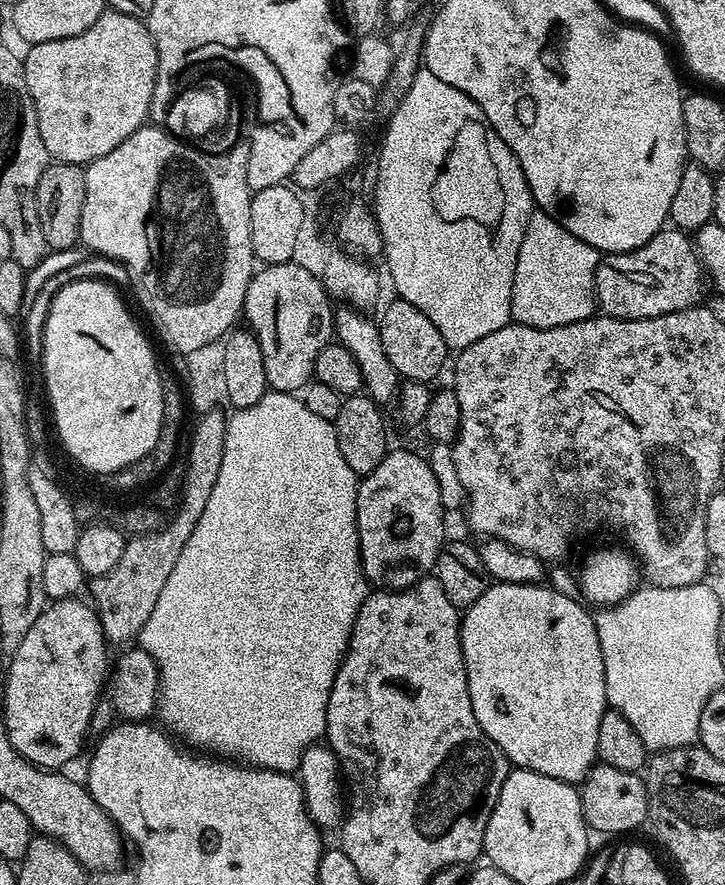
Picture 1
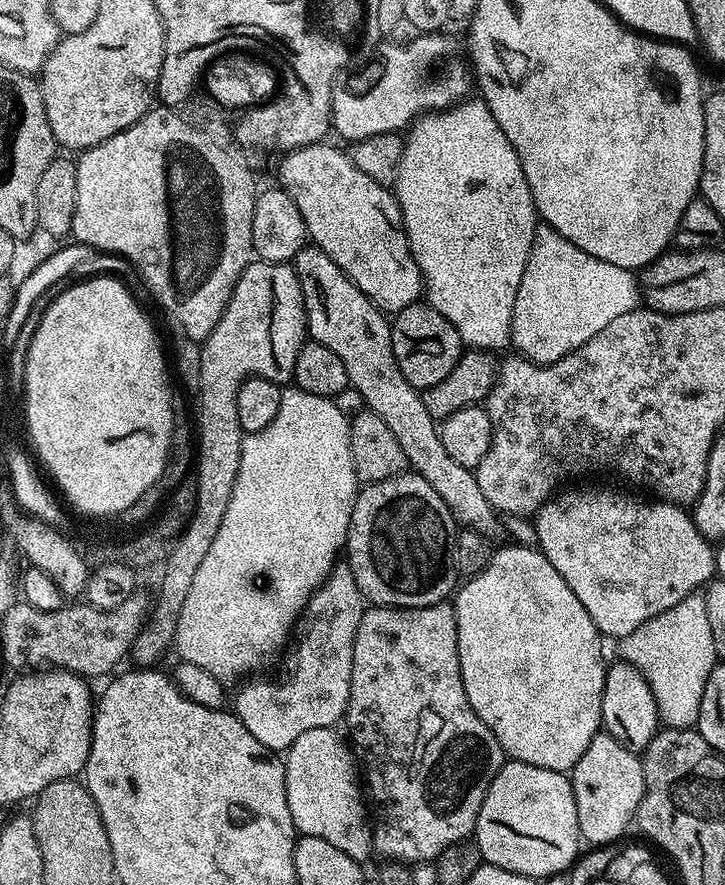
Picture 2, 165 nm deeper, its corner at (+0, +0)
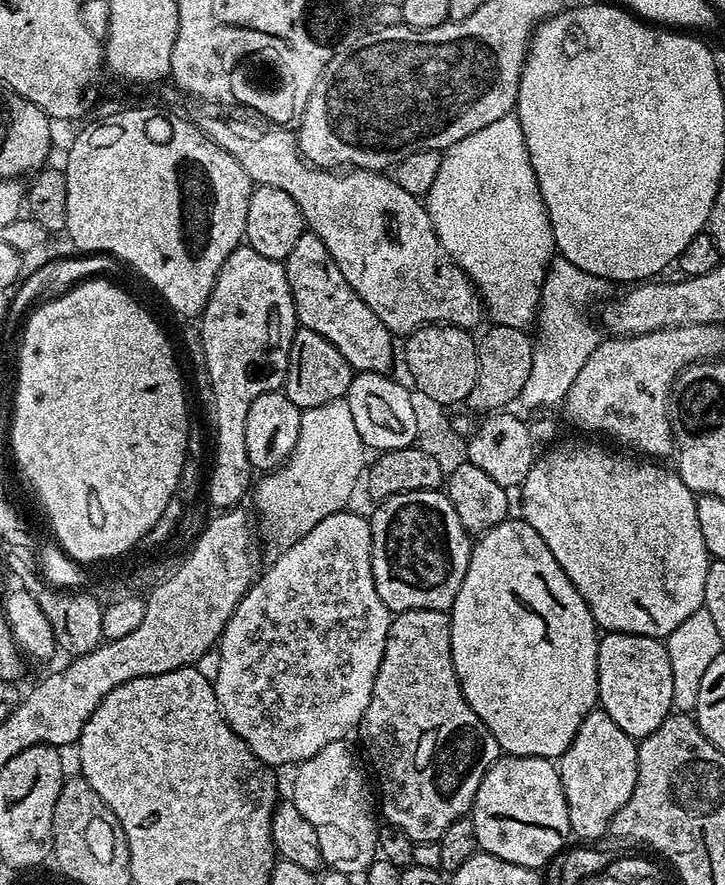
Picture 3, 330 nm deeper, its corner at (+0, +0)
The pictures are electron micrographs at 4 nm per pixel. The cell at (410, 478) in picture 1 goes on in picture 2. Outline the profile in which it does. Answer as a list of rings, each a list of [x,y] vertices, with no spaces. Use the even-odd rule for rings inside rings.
[[[405,470],[399,476],[363,485],[357,491],[348,527],[346,563],[354,574],[358,590],[369,605],[386,608],[421,608],[431,604],[442,604],[453,595],[458,584],[457,535],[457,522],[450,514],[446,502],[438,498],[438,494],[434,494],[434,486],[430,486],[426,478],[416,475],[411,470]]]

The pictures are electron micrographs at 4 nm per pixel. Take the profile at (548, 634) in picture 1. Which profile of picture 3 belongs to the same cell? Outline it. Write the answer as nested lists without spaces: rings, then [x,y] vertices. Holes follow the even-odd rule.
[[[522,518],[496,524],[472,545],[466,578],[450,609],[450,646],[456,677],[466,702],[494,734],[501,753],[558,758],[574,742],[578,726],[597,707],[598,629],[582,594],[542,542],[542,534]]]

